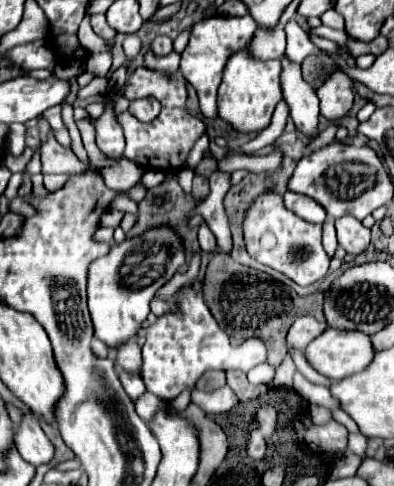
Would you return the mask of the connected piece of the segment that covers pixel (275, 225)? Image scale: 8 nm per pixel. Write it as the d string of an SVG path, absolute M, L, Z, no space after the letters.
M264 191L252 201L244 213L242 231L246 249L258 263L284 273L298 285L312 285L328 271L330 257L322 247L322 225L300 219L296 213L286 209L282 195L274 191Z

